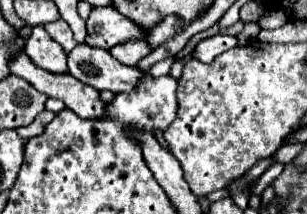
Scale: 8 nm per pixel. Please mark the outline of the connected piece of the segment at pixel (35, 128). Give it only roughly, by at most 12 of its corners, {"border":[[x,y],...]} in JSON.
{"border":[[44,110],[32,124],[16,132],[30,140],[42,134],[44,126],[52,122],[54,112]]}

